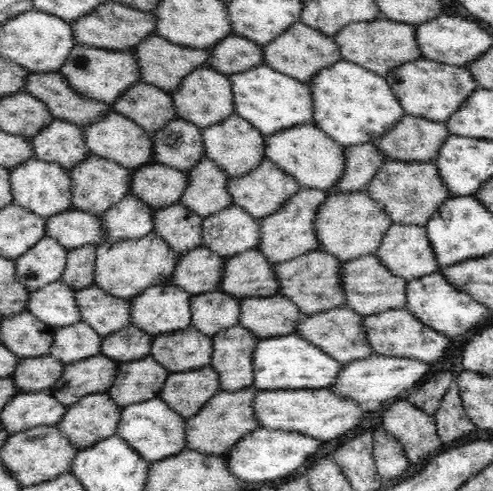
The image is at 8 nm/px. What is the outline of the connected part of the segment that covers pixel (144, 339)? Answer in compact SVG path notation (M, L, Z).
M131 324L120 332L112 332L101 340L100 352L117 362L130 362L151 354L151 344L154 336L140 331Z

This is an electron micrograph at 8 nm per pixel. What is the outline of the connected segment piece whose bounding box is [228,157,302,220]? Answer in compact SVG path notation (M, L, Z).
M264 157L261 163L244 176L233 177L228 181L228 193L234 201L234 205L243 208L250 216L260 220L271 215L279 209L284 202L290 200L290 196L296 196L301 190L301 185L287 172L284 172L276 163L268 157Z

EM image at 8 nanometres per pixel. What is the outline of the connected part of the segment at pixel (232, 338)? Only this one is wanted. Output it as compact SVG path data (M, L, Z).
M234 325L212 337L211 367L218 372L222 390L250 388L253 383L253 350L259 340L244 326Z

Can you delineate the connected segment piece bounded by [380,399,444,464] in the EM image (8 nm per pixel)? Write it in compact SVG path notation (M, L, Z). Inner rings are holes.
M408 399L396 400L382 409L385 409L380 418L382 427L402 443L410 463L419 464L426 456L444 448L434 417Z

